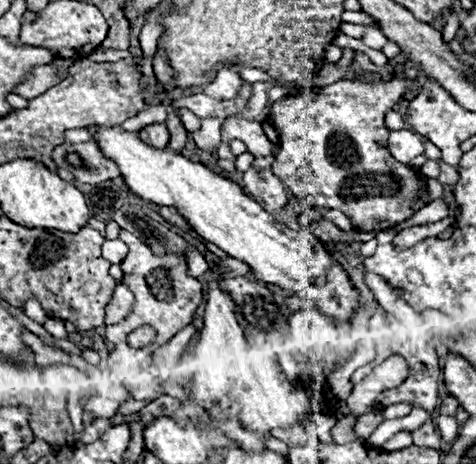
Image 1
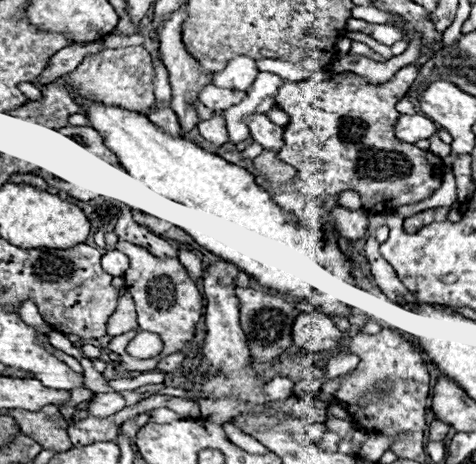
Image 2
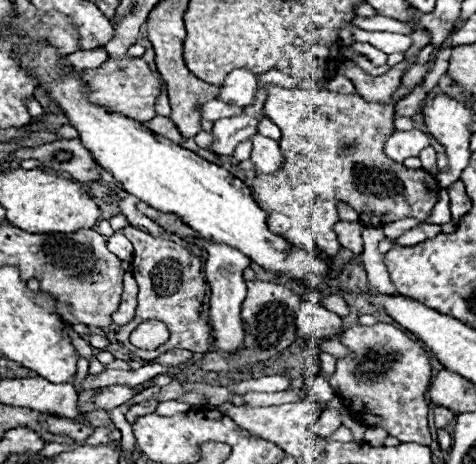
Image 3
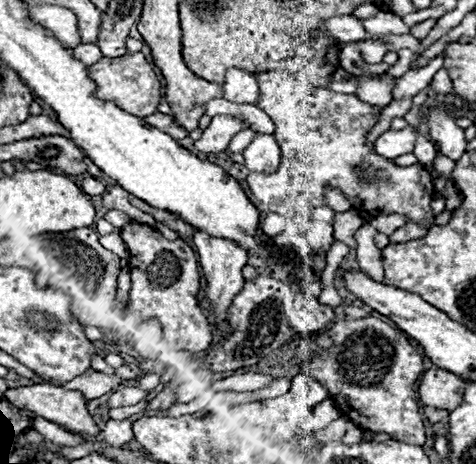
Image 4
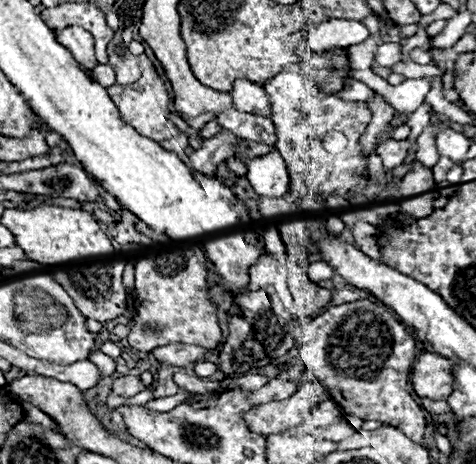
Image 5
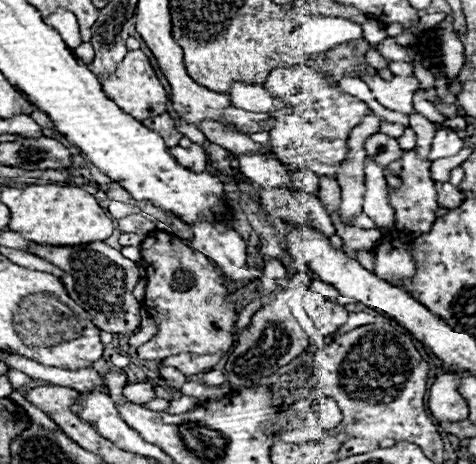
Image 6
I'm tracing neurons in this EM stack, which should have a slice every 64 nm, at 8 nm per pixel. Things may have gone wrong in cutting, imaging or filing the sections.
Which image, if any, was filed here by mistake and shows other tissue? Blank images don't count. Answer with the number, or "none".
none

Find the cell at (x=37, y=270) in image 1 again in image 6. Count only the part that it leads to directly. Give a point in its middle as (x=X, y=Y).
(x=98, y=277)

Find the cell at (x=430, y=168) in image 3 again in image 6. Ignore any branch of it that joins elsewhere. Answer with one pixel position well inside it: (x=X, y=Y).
(x=425, y=130)

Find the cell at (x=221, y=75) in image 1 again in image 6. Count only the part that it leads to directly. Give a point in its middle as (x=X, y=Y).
(x=252, y=98)

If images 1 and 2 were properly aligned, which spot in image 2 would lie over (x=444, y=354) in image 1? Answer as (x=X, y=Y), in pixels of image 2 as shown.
(x=435, y=368)

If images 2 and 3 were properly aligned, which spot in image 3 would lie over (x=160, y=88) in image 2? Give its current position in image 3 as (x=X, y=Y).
(x=156, y=100)

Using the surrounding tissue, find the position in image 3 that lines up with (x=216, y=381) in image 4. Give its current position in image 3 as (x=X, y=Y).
(x=223, y=383)

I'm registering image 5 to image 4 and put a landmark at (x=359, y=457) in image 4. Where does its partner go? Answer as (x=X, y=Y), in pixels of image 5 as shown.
(x=367, y=462)

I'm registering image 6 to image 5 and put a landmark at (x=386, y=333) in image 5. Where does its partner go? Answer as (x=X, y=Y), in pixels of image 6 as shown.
(x=404, y=354)

